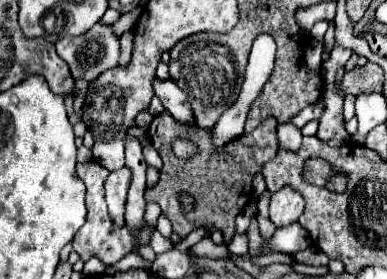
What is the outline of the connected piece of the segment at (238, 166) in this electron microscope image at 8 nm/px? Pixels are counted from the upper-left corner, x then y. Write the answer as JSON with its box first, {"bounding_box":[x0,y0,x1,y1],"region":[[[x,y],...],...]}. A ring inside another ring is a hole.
{"bounding_box":[144,111,278,245],"region":[[[166,111],[156,115],[148,131],[156,131],[156,133],[150,133],[150,143],[160,153],[164,167],[160,171],[160,183],[154,189],[146,189],[146,195],[144,195],[146,201],[160,203],[162,213],[172,221],[172,231],[180,235],[180,239],[186,239],[190,231],[204,227],[210,233],[222,231],[224,245],[228,245],[236,233],[234,219],[248,203],[248,191],[250,191],[254,173],[258,173],[260,167],[270,159],[270,155],[276,155],[278,151],[276,125],[278,125],[276,119],[266,119],[252,131],[252,135],[242,135],[240,139],[234,139],[232,143],[228,143],[224,151],[218,153],[218,151],[212,151],[212,143],[208,139],[210,131],[204,131],[200,127],[194,127],[192,131],[184,131],[184,127],[176,127],[176,121]],[[182,135],[196,135],[198,151],[190,159],[178,159],[172,151],[174,139]],[[182,189],[186,189],[196,199],[196,207],[188,215],[180,213],[180,205],[178,205],[178,193]]]}

